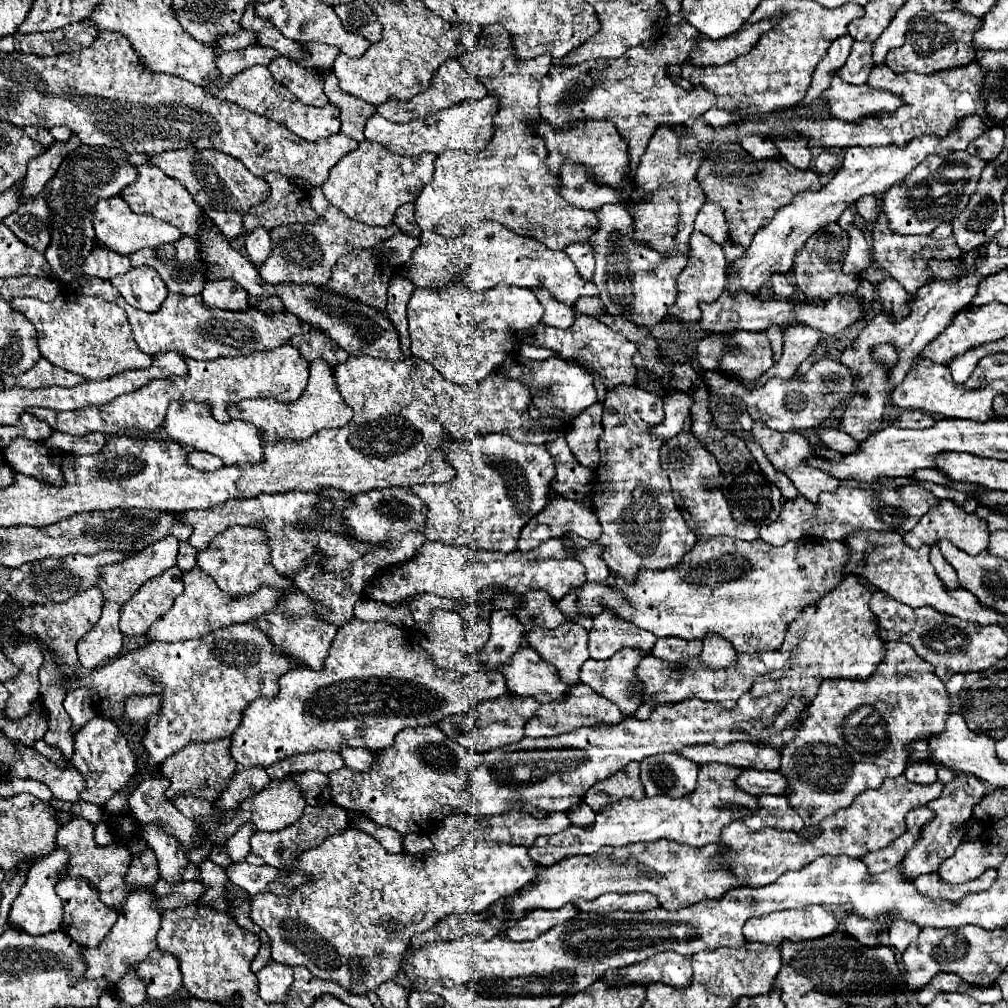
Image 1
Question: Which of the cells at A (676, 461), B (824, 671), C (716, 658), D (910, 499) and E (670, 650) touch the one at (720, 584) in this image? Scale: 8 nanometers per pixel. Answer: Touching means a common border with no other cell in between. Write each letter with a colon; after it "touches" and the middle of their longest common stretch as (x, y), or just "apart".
A: touches (729, 536)
B: touches (805, 609)
C: touches (722, 637)
D: touches (798, 540)
E: touches (680, 638)

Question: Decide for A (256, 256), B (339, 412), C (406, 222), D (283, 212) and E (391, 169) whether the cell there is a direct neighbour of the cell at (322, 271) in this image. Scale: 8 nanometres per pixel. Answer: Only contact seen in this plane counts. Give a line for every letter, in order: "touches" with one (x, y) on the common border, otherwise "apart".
A: touches (270, 250)
B: apart
C: touches (397, 226)
D: touches (300, 222)
E: touches (349, 216)

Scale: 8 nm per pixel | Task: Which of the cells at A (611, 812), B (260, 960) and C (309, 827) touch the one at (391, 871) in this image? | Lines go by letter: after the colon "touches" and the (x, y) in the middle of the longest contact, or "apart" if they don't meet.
A: touches (531, 857)
B: touches (270, 944)
C: touches (313, 847)

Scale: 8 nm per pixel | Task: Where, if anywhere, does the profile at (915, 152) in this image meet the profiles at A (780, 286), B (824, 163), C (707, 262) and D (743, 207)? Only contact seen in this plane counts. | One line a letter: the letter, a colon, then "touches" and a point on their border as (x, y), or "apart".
A: touches (779, 273)
B: touches (839, 163)
C: touches (726, 275)
D: touches (779, 208)

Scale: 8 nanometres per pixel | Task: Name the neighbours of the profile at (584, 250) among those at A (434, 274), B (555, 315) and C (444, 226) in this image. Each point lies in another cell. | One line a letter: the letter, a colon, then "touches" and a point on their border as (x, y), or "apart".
A: touches (575, 267)
B: apart
C: touches (577, 242)

